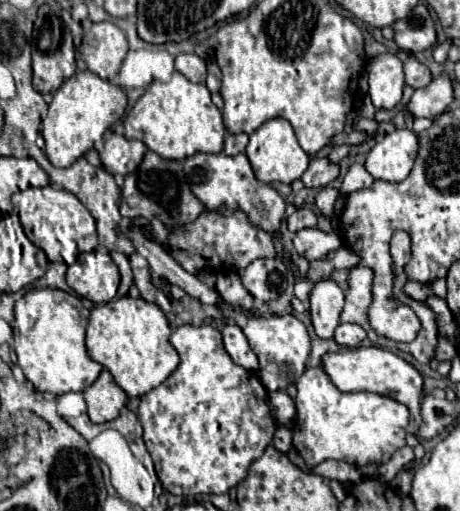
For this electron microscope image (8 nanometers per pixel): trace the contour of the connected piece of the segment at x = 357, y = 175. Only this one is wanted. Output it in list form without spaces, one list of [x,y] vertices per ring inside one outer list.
[[[354,164],[354,166],[348,170],[348,174],[346,174],[344,182],[342,182],[342,190],[340,190],[340,192],[350,194],[350,192],[356,192],[356,190],[368,188],[372,182],[374,182],[372,174],[370,174],[364,166]]]

